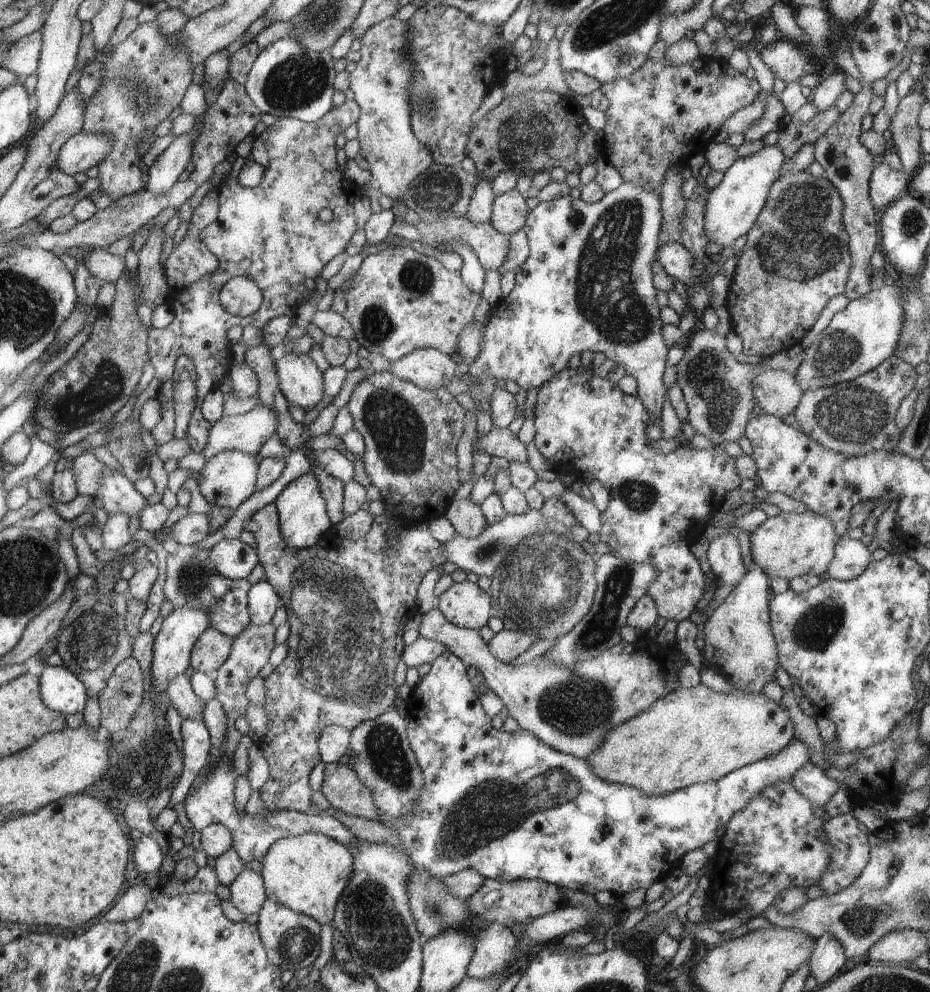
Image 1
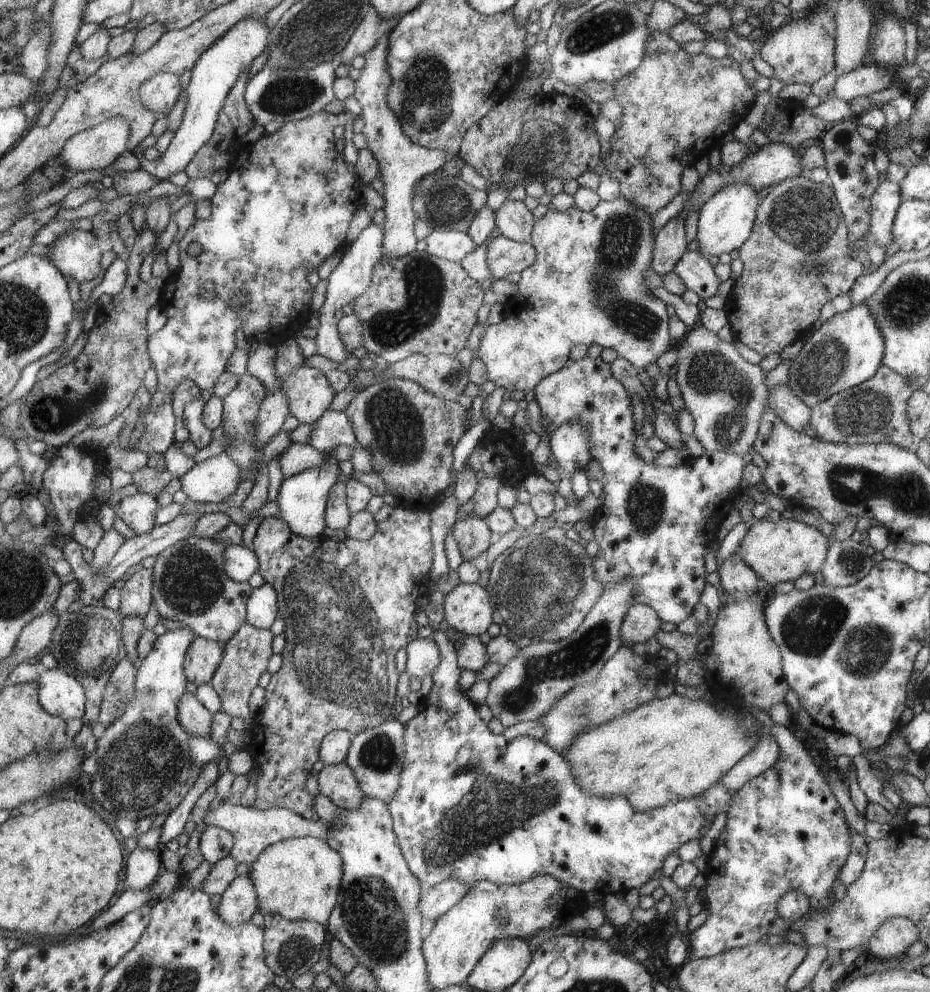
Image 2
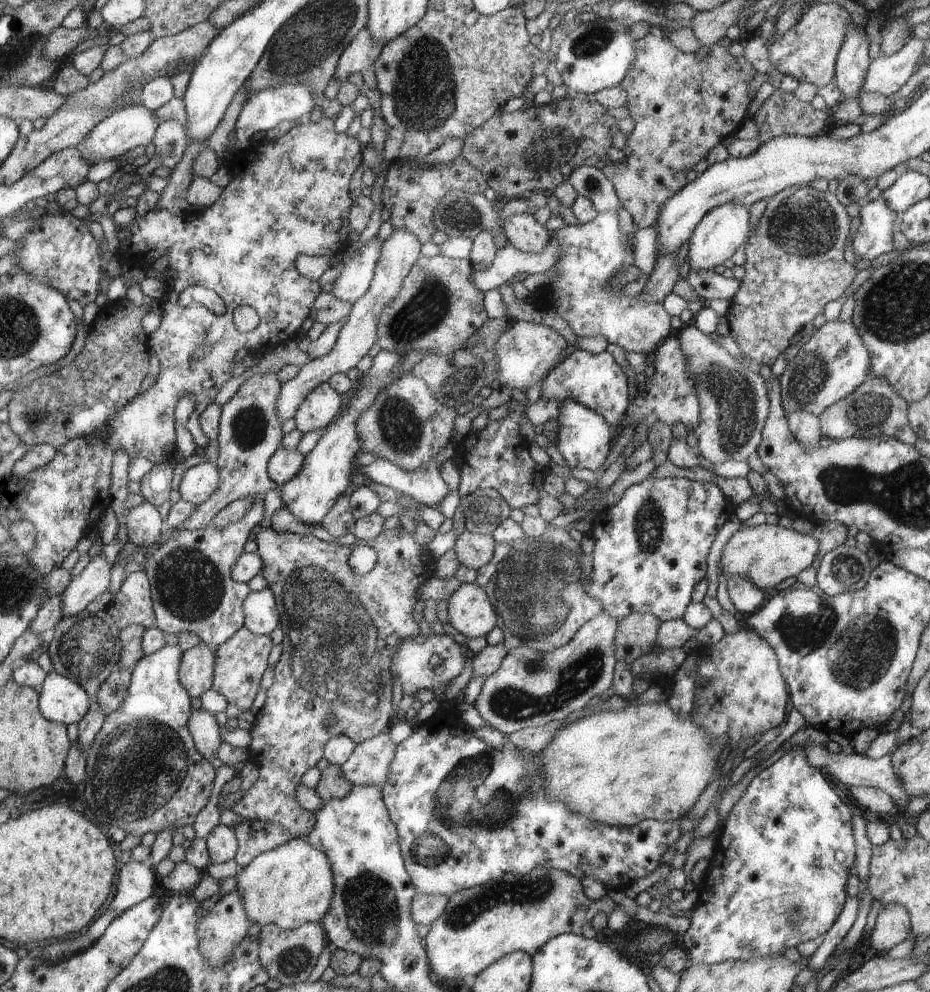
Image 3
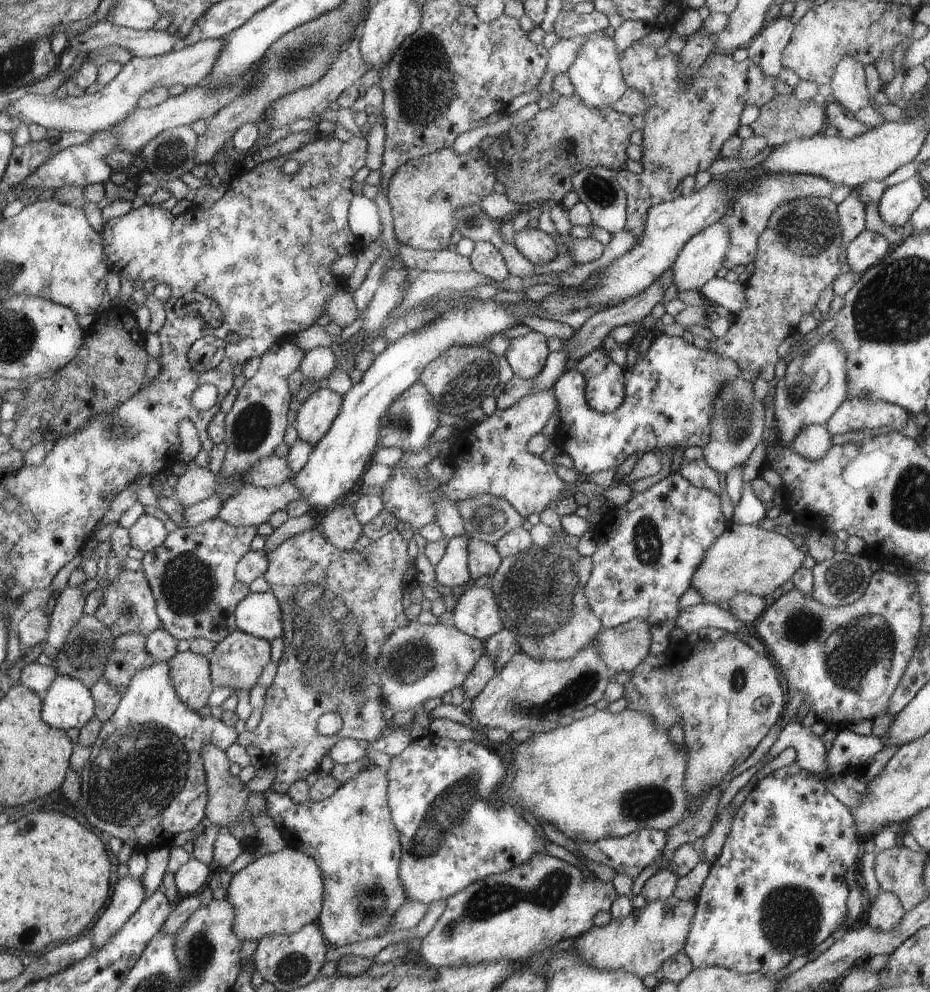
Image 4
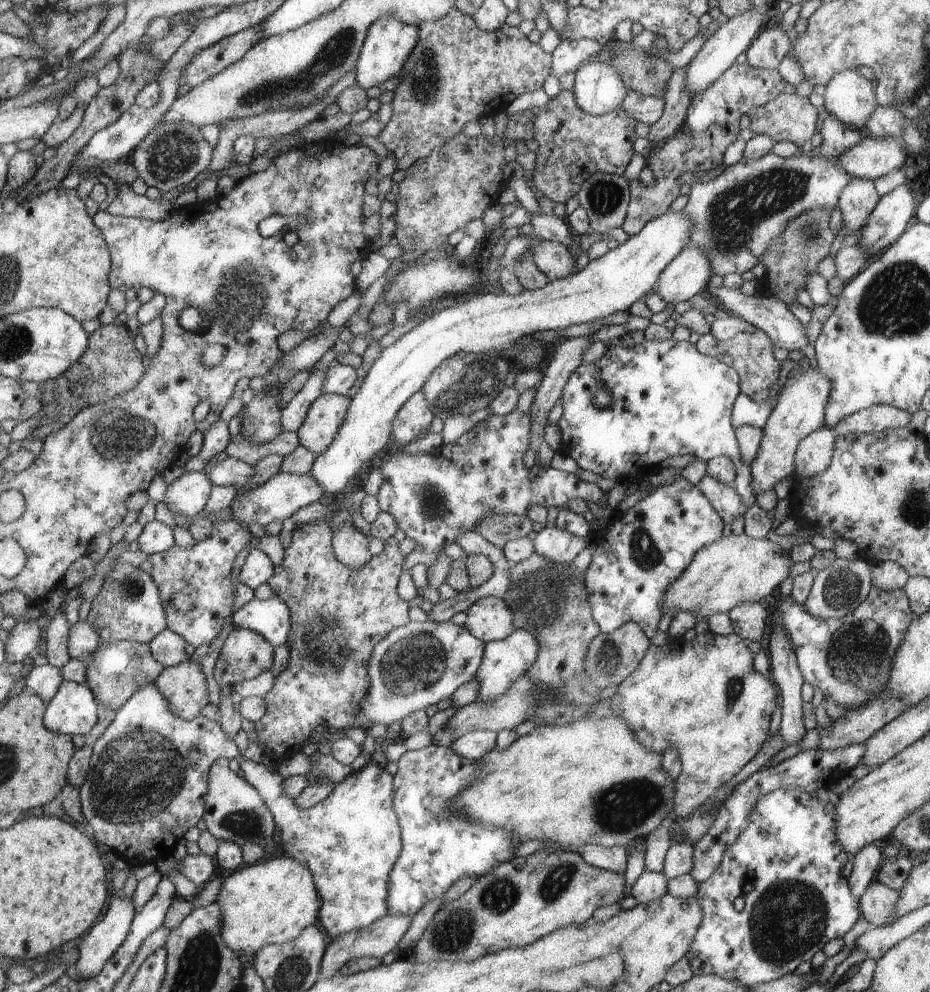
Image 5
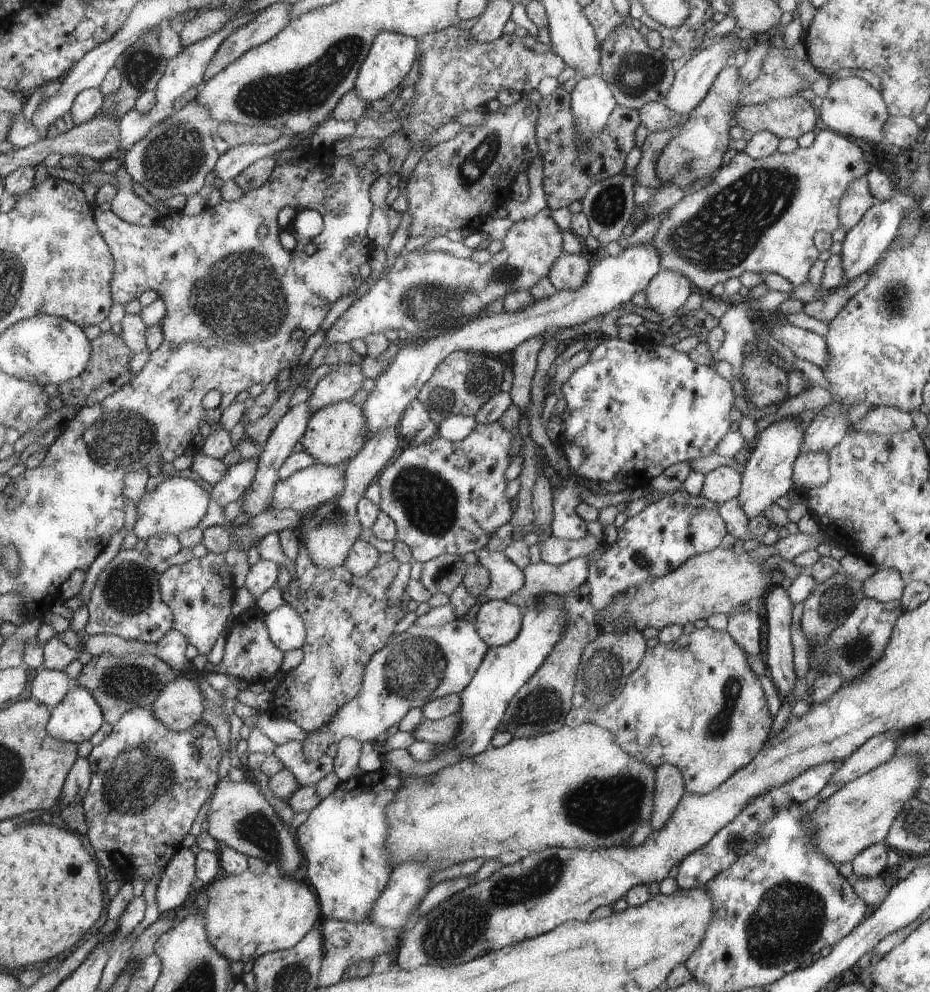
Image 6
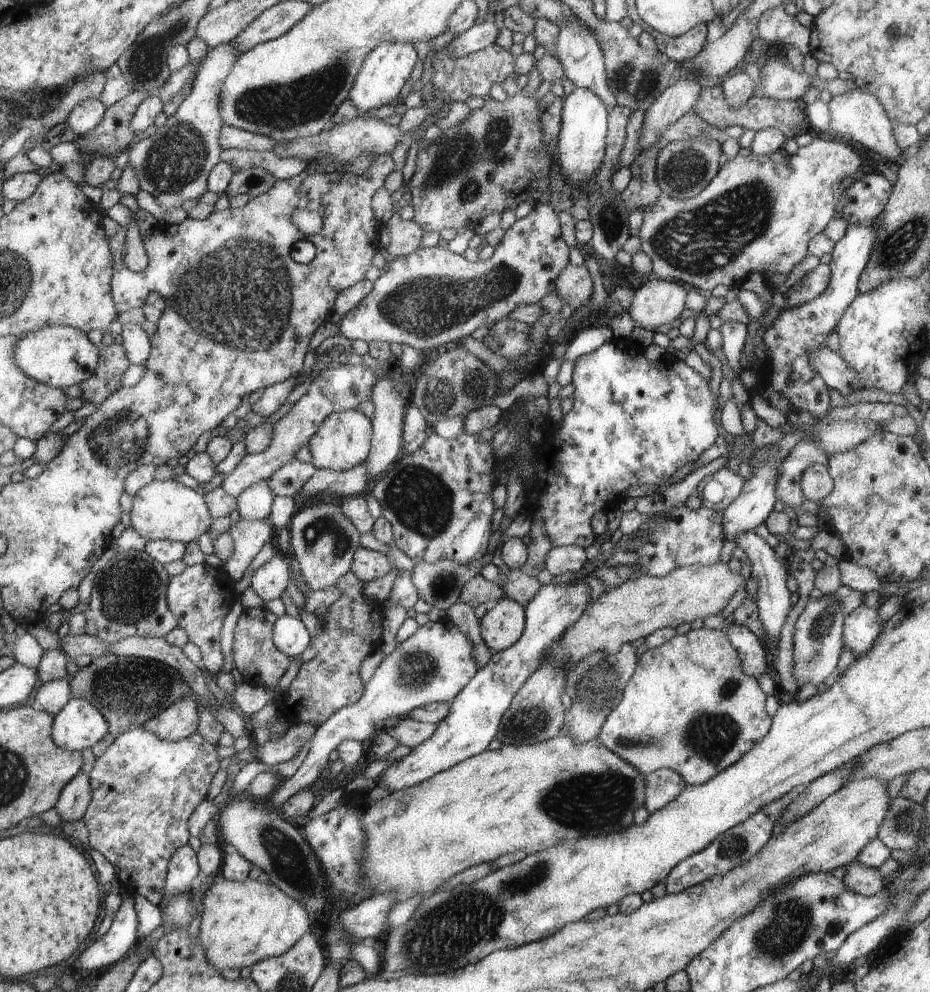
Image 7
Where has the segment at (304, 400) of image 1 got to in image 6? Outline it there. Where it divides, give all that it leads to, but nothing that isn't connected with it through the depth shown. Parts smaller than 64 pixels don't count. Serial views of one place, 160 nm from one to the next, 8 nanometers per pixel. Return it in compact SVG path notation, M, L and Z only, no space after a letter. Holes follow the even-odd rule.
M340 401L311 414L306 432L300 442L316 463L346 466L365 446L367 424L362 410L350 401Z

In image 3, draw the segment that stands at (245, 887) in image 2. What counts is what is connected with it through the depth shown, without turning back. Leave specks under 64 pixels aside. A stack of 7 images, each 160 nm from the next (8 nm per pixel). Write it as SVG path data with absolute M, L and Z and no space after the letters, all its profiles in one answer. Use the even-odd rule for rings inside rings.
M235 890L223 895L197 926L206 960L224 964L248 935L251 924L243 894Z

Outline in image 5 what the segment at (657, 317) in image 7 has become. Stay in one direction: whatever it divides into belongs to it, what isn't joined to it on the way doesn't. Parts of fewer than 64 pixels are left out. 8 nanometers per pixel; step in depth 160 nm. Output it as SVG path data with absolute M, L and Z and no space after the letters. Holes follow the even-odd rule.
M686 247L661 272L656 293L668 304L676 305L692 299L698 293L705 293L711 277L708 253L704 249Z

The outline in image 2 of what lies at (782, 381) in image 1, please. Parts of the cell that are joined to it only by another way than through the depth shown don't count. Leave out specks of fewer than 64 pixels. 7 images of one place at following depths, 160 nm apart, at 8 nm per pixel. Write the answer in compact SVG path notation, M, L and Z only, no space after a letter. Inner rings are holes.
M786 385L769 388L769 395L767 400L767 410L772 409L778 416L796 432L805 432L804 428L810 424L811 408L802 402L801 397L795 395L792 389Z

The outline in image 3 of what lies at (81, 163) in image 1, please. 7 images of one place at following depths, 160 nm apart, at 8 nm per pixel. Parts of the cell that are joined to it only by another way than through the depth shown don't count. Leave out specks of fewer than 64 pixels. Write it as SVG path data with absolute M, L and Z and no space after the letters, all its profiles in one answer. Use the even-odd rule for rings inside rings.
M127 106L122 110L117 110L111 116L102 120L86 136L78 149L86 161L90 164L96 164L102 161L110 161L118 159L120 156L126 155L137 147L147 147L150 142L156 138L157 129L161 122L157 119L156 113L146 109L144 106Z

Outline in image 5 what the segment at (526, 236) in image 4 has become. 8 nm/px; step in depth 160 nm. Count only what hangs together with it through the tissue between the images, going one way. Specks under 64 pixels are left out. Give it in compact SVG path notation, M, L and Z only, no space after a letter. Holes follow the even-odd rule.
M541 240L532 246L531 260L550 281L565 279L576 272L576 256L565 245Z

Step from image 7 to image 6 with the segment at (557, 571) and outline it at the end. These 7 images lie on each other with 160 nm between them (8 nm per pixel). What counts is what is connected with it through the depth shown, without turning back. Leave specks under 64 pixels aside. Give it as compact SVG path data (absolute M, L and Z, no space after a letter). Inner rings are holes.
M588 534L583 539L573 541L572 539L557 539L550 535L540 544L541 560L551 565L561 565L569 560L586 557L590 552L594 552L598 545L596 538Z

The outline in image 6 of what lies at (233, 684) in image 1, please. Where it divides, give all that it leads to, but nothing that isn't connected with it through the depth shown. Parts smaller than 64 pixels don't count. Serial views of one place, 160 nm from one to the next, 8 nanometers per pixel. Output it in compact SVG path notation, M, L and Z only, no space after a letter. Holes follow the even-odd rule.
M257 606L245 610L245 615L237 617L225 636L223 659L213 668L214 672L226 673L236 680L251 684L266 683L280 670L284 653L270 640L264 613Z

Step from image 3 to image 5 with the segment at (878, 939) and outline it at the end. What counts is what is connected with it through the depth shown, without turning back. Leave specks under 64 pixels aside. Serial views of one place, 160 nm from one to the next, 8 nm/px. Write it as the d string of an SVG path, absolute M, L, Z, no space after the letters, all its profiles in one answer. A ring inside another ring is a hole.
M874 880L859 898L860 912L868 920L870 926L888 925L893 920L898 897L898 891Z

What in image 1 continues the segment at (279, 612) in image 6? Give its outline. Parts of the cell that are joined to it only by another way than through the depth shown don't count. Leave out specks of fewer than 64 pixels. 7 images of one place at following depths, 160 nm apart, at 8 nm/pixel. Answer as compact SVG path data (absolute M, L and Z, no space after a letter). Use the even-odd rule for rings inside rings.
M260 581L249 591L248 607L251 622L265 625L271 622L276 608L281 606L276 589L268 581Z

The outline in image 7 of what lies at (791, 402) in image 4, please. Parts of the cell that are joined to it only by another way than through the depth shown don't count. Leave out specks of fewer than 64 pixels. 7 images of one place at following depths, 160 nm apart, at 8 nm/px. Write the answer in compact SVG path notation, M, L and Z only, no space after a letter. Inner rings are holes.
M760 463L754 468L754 476L744 481L741 495L730 504L724 512L724 536L727 540L734 540L738 535L747 532L754 532L756 526L760 526L768 515L773 511L776 504L776 481L779 477L779 470L773 463Z

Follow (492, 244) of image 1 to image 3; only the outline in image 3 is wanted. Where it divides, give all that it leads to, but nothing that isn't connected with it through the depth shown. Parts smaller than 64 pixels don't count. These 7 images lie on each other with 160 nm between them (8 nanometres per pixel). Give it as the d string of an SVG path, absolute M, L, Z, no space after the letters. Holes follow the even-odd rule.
M551 238L548 247L540 253L523 252L508 244L496 250L490 268L483 272L473 272L473 282L479 290L486 293L508 283L518 274L534 275L551 270L558 260L561 260L561 252L556 238Z

